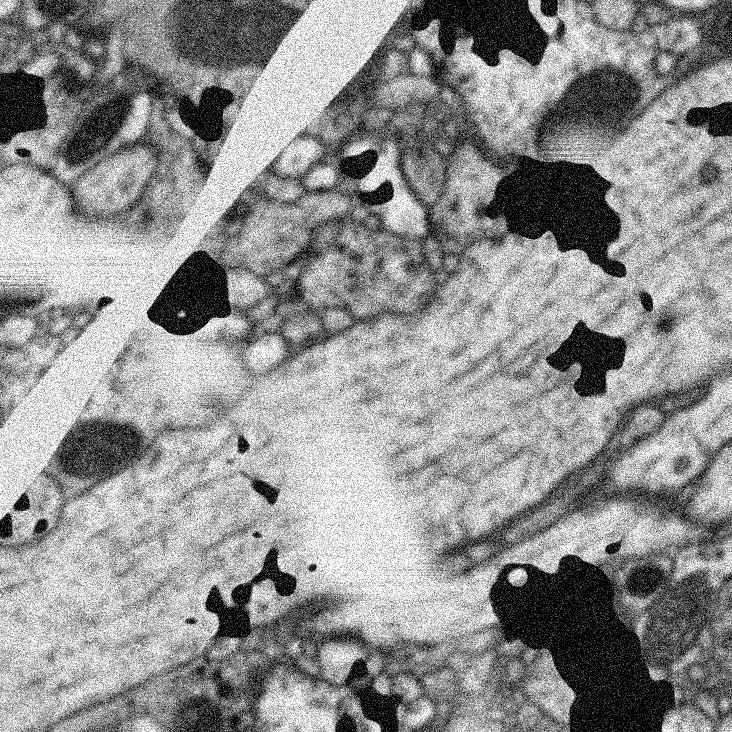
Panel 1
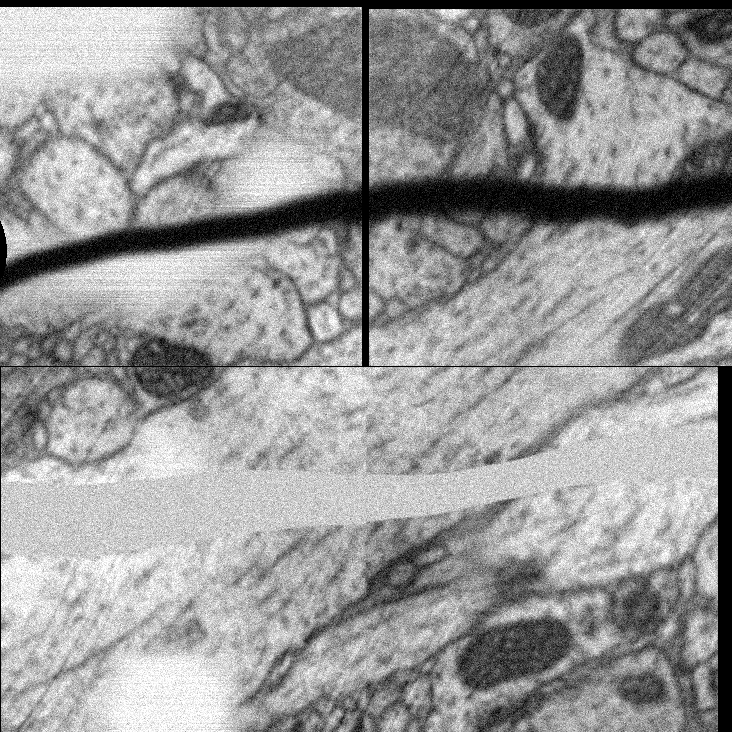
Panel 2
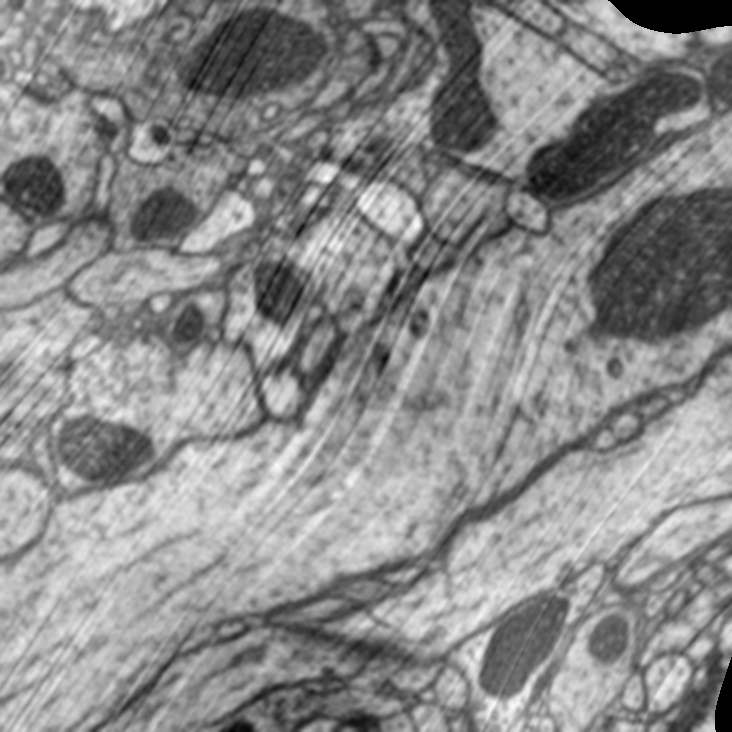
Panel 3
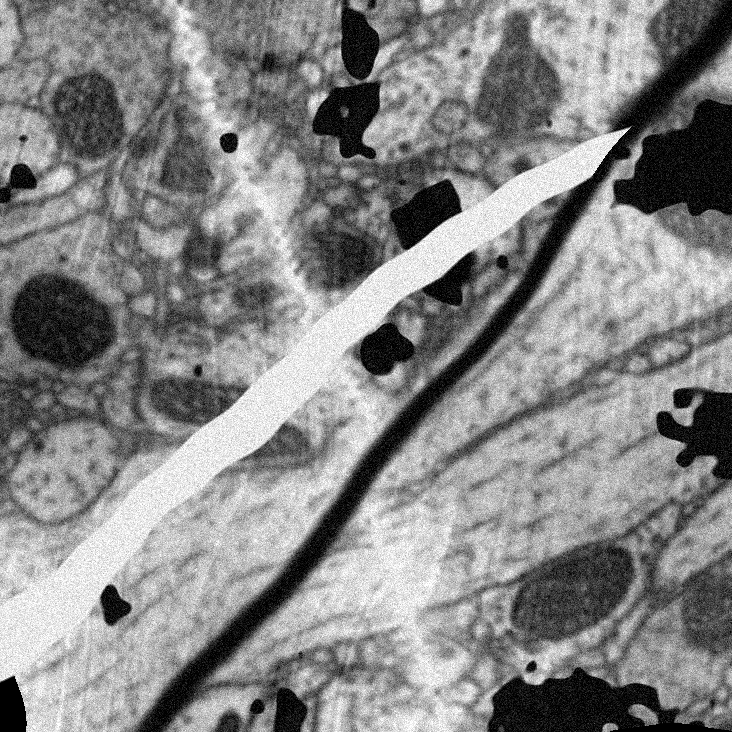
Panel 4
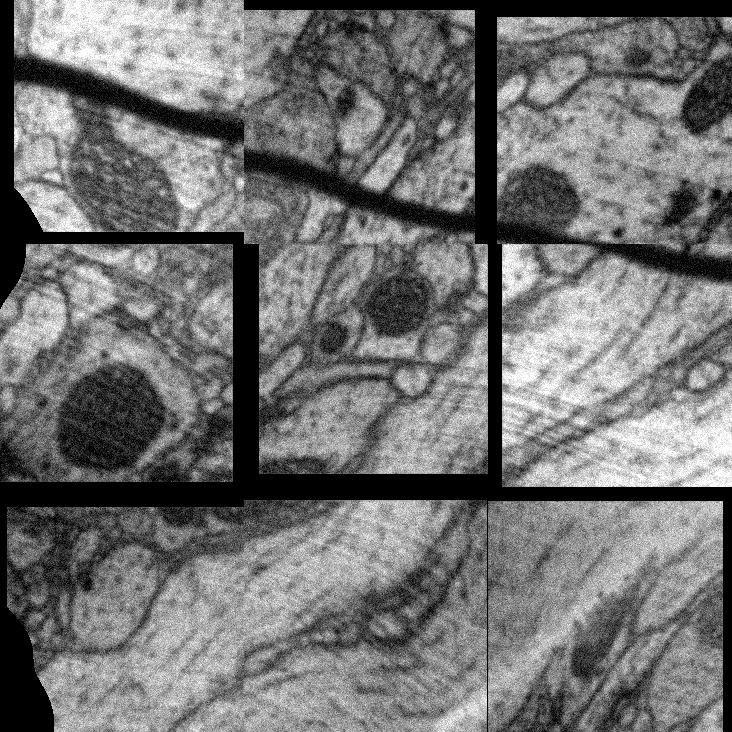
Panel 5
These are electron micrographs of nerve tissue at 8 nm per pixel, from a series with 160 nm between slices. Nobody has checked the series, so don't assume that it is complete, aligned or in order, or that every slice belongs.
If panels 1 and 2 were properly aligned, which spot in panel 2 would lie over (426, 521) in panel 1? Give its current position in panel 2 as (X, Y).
(430, 522)

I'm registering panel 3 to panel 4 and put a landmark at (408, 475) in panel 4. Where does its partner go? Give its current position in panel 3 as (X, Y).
(374, 549)

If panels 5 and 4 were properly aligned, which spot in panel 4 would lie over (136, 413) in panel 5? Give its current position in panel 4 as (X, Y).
(103, 325)

